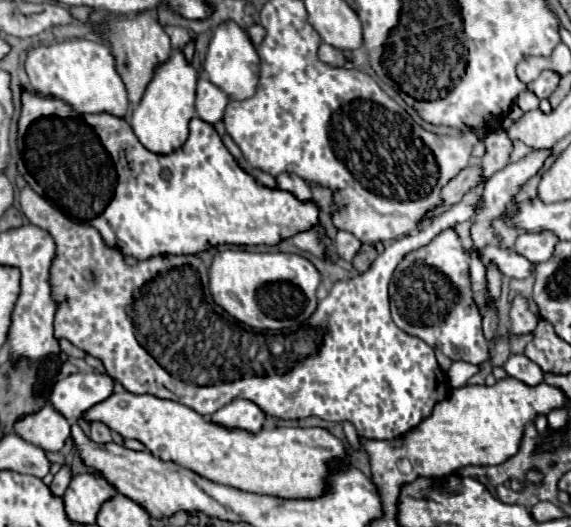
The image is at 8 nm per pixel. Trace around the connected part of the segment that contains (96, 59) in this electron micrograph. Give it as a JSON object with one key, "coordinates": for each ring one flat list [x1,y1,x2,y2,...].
{"coordinates":[[69,39,53,45,39,45,29,49,25,59,25,71,31,81,31,89,41,95,53,95,67,101,77,113,101,113,107,111,117,117,127,113,127,93,121,77,117,77,113,55,103,43,87,39]]}

